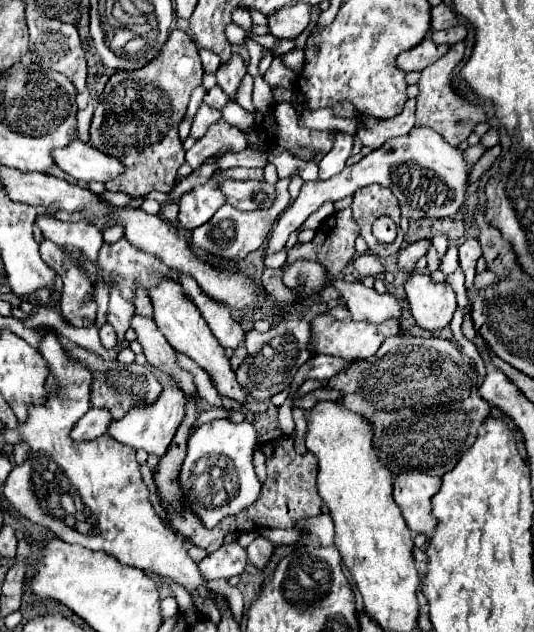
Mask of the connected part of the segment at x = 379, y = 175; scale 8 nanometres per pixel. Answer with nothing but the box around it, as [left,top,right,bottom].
[265,127,469,257]

